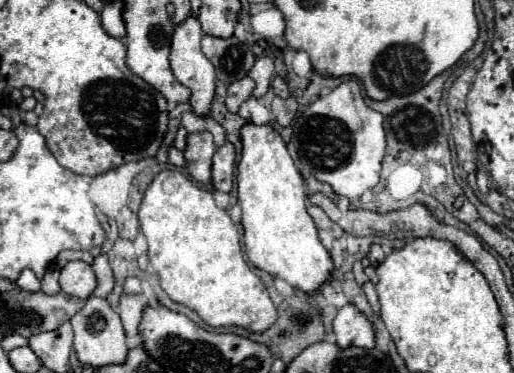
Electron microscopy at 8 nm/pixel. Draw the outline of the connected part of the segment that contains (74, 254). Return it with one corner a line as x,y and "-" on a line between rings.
63,250
57,260
55,260
55,266
57,268
63,268
67,262
73,262
73,260
85,260
85,262
93,262
93,256
91,252
83,252
83,250

